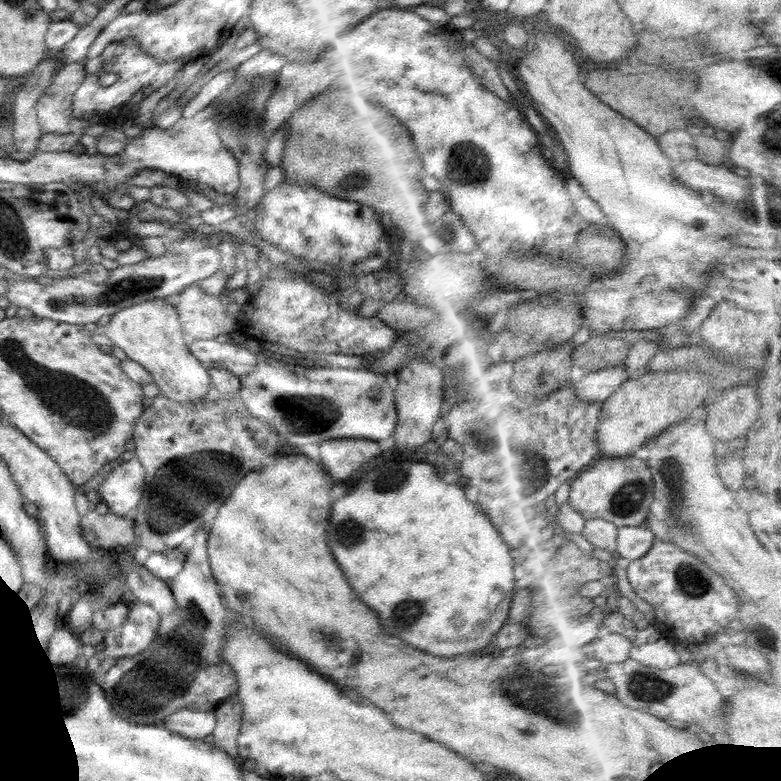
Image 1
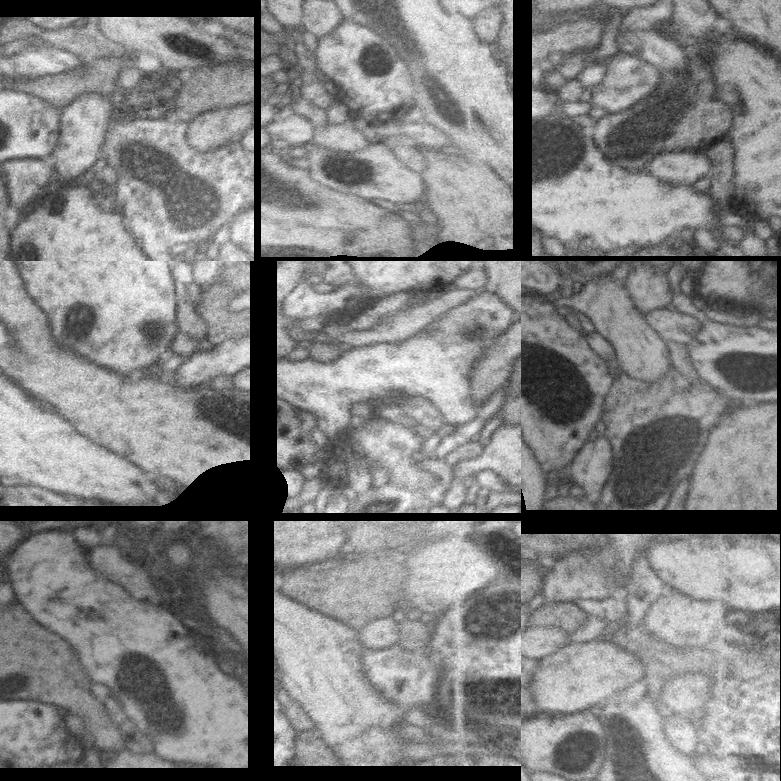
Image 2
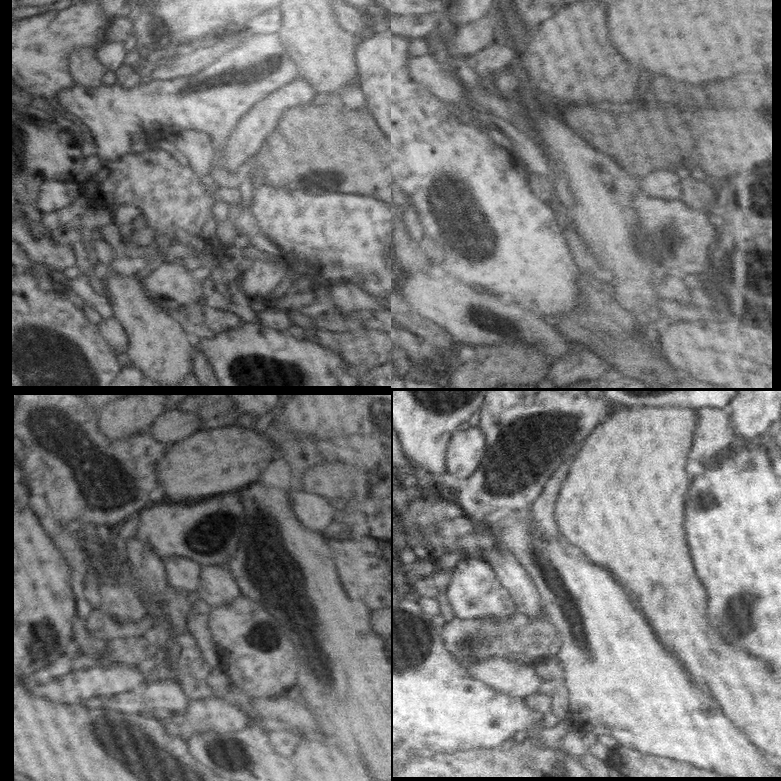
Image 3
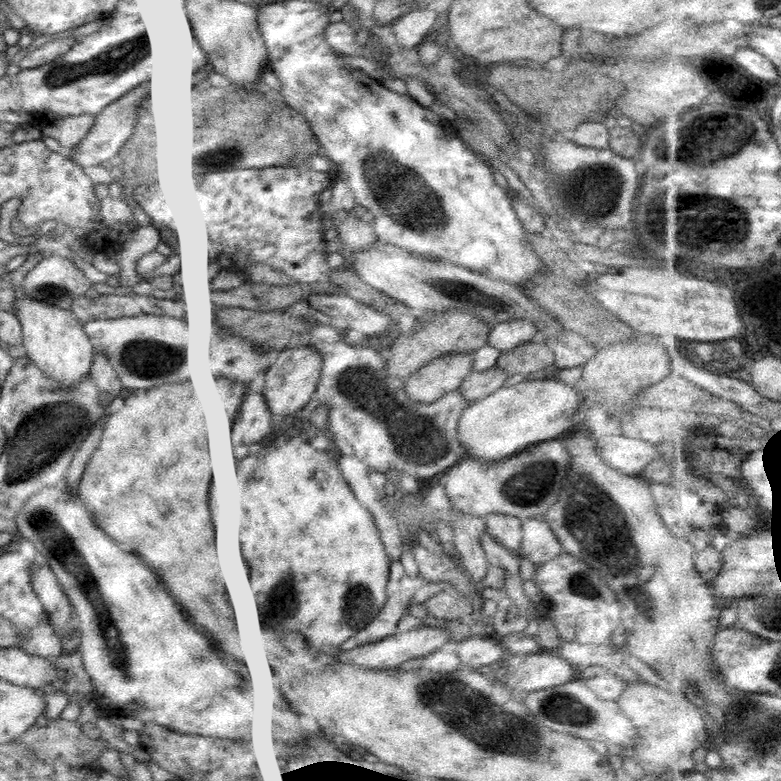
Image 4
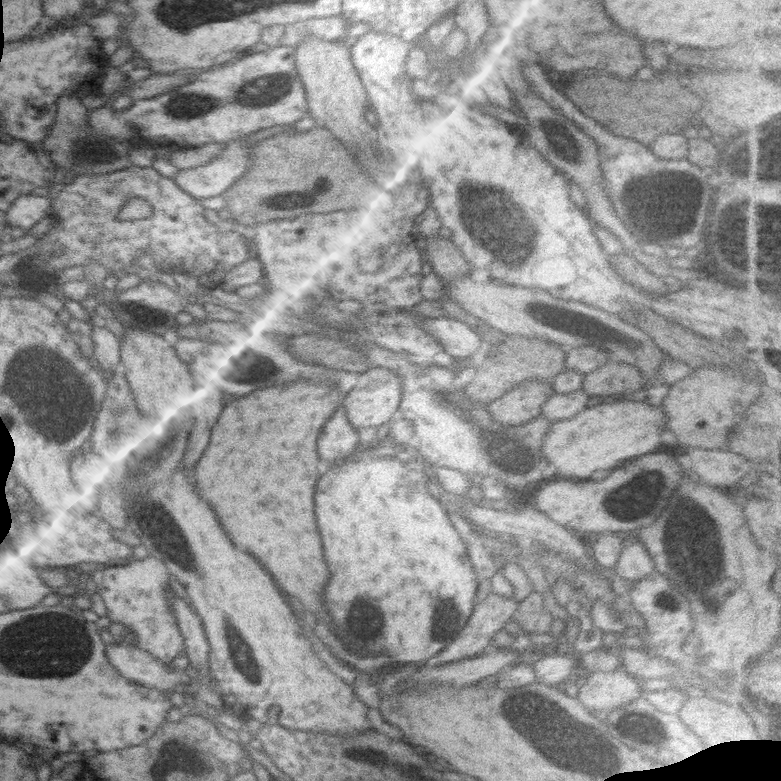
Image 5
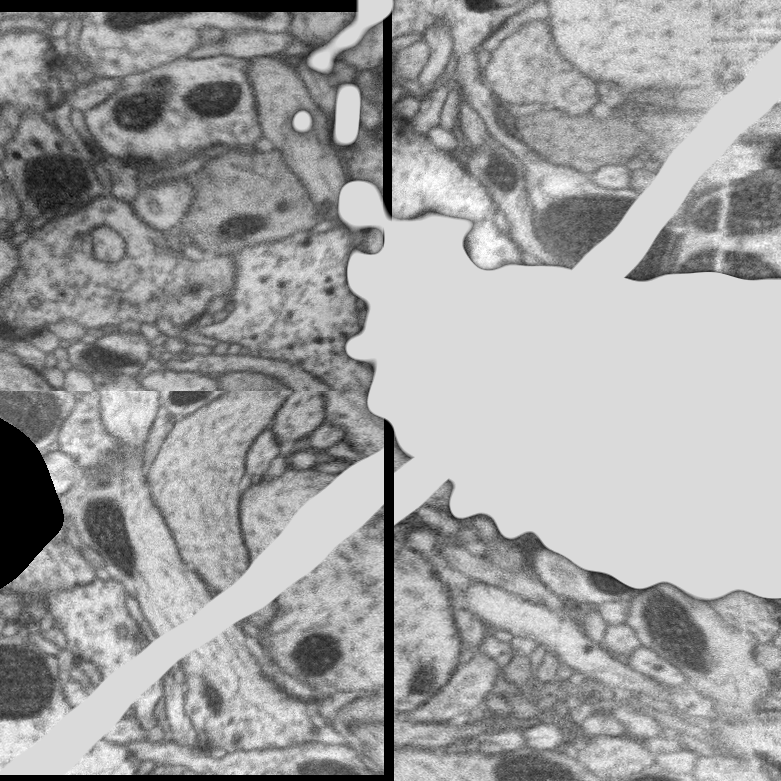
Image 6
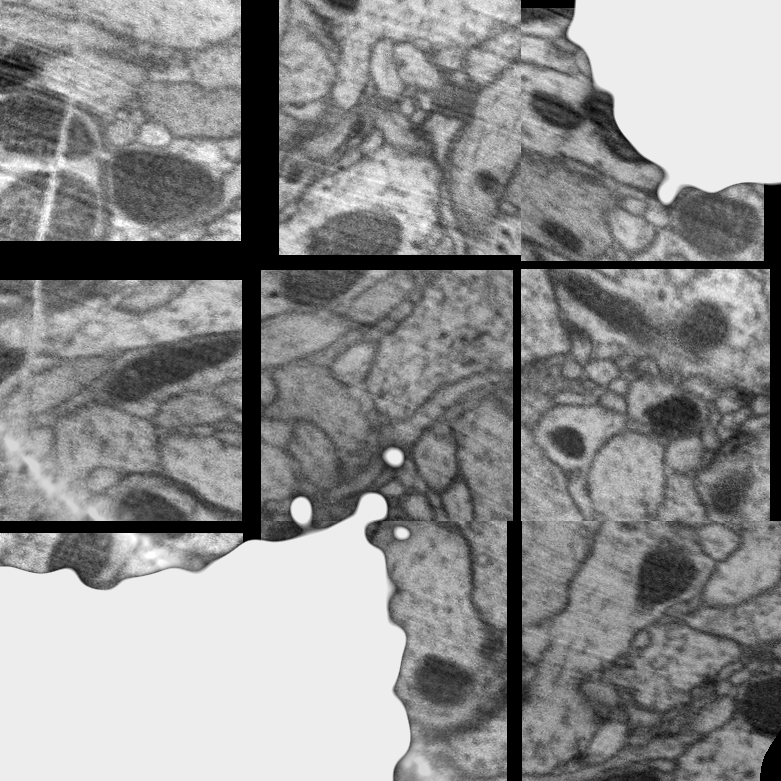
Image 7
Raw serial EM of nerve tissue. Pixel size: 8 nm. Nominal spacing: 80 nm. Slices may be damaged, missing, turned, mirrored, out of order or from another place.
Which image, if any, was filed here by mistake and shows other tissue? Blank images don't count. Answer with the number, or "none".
none

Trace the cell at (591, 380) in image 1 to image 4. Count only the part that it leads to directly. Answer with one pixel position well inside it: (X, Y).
(475, 385)

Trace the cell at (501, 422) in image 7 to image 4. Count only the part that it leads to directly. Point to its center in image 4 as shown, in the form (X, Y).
(148, 483)

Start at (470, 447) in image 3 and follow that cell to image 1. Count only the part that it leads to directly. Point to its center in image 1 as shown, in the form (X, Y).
(119, 492)

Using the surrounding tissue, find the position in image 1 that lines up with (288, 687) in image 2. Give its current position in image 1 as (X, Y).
(587, 185)

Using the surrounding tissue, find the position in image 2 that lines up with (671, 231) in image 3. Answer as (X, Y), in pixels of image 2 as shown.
(388, 675)

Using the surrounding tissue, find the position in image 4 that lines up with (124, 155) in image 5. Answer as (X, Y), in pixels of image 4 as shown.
(14, 130)

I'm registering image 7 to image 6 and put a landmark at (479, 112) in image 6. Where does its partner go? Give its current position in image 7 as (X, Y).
(336, 113)

